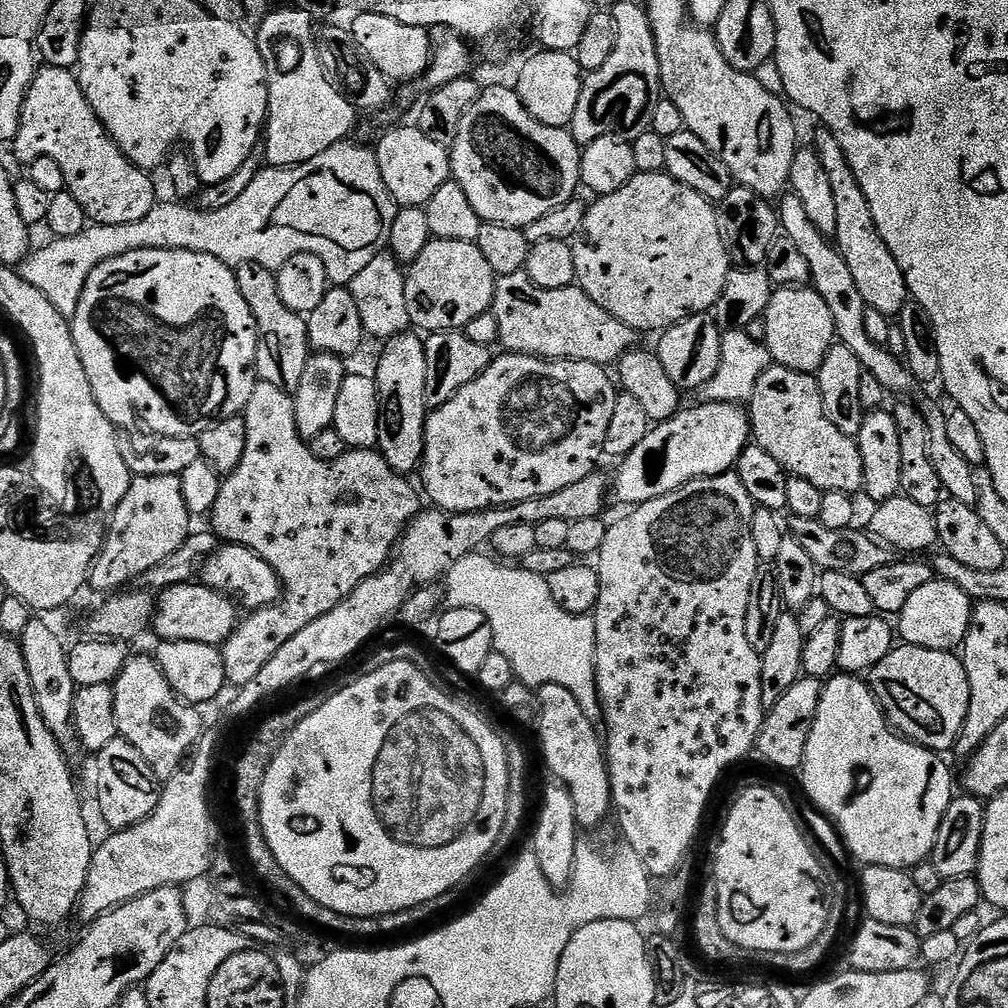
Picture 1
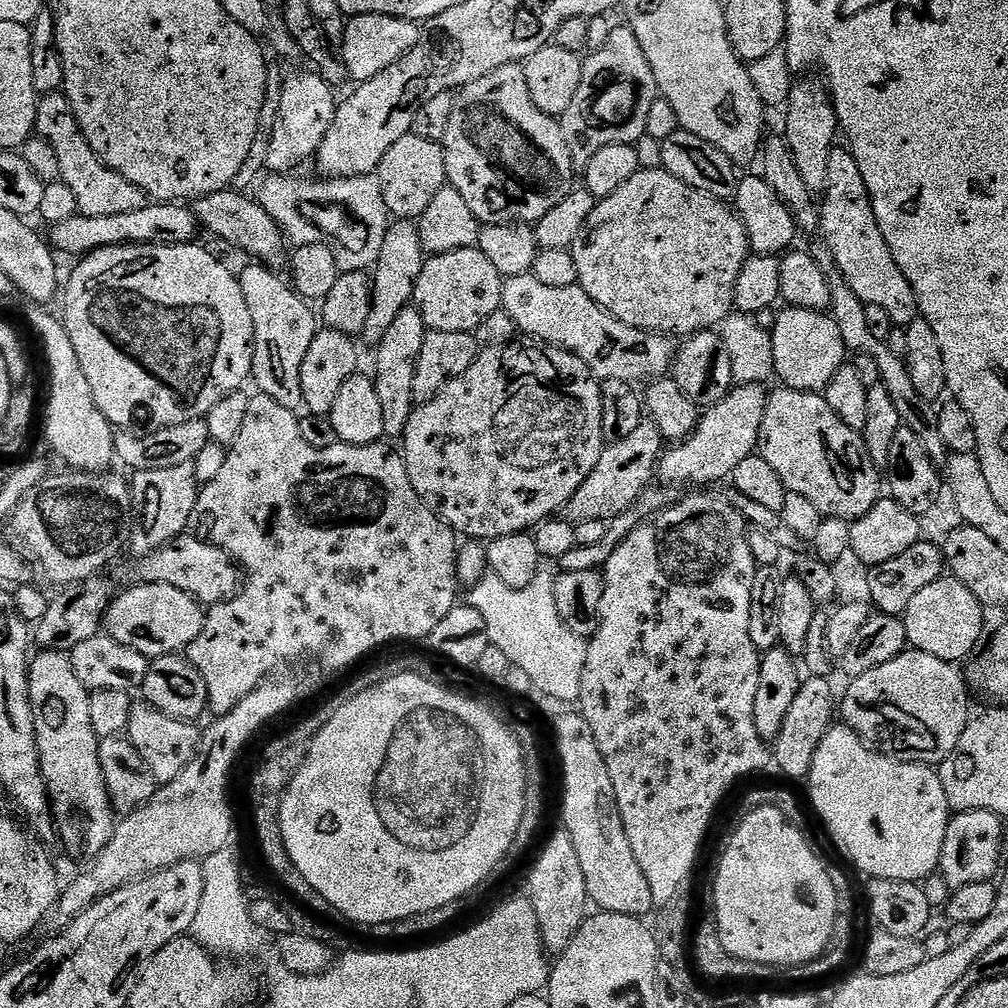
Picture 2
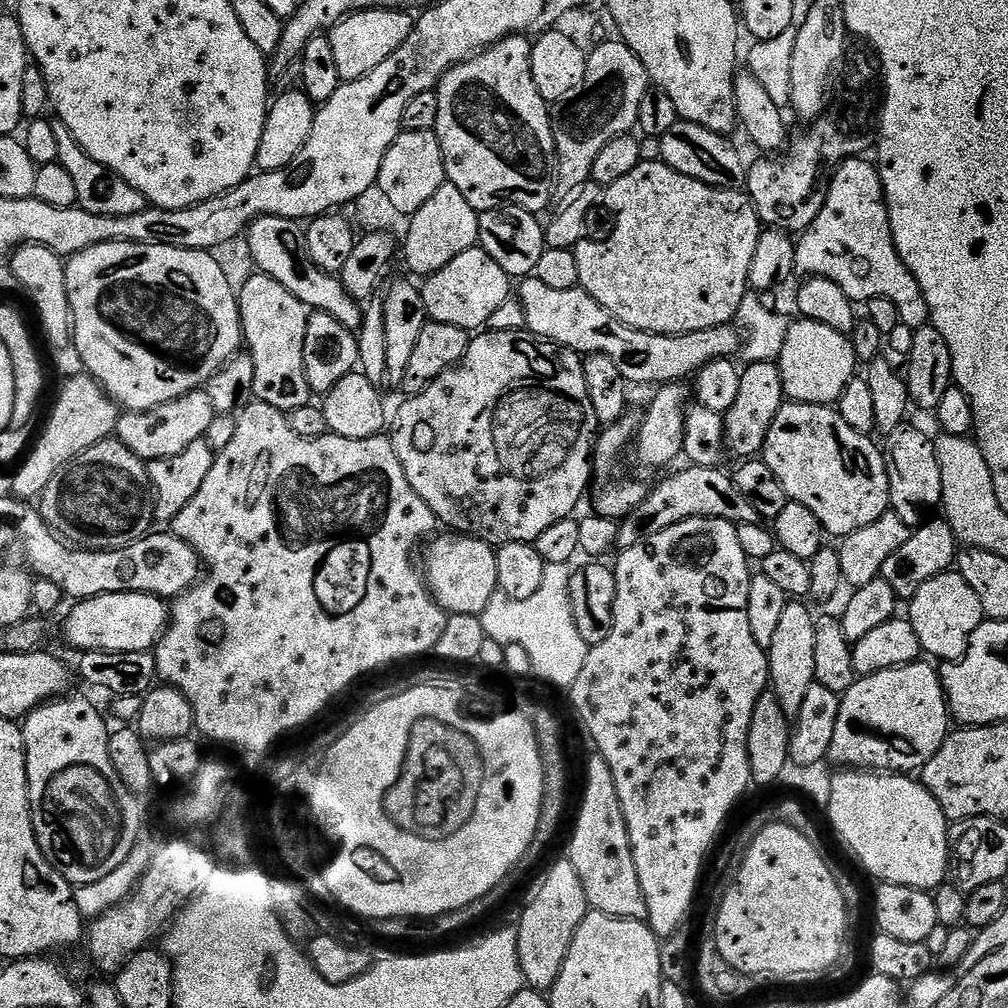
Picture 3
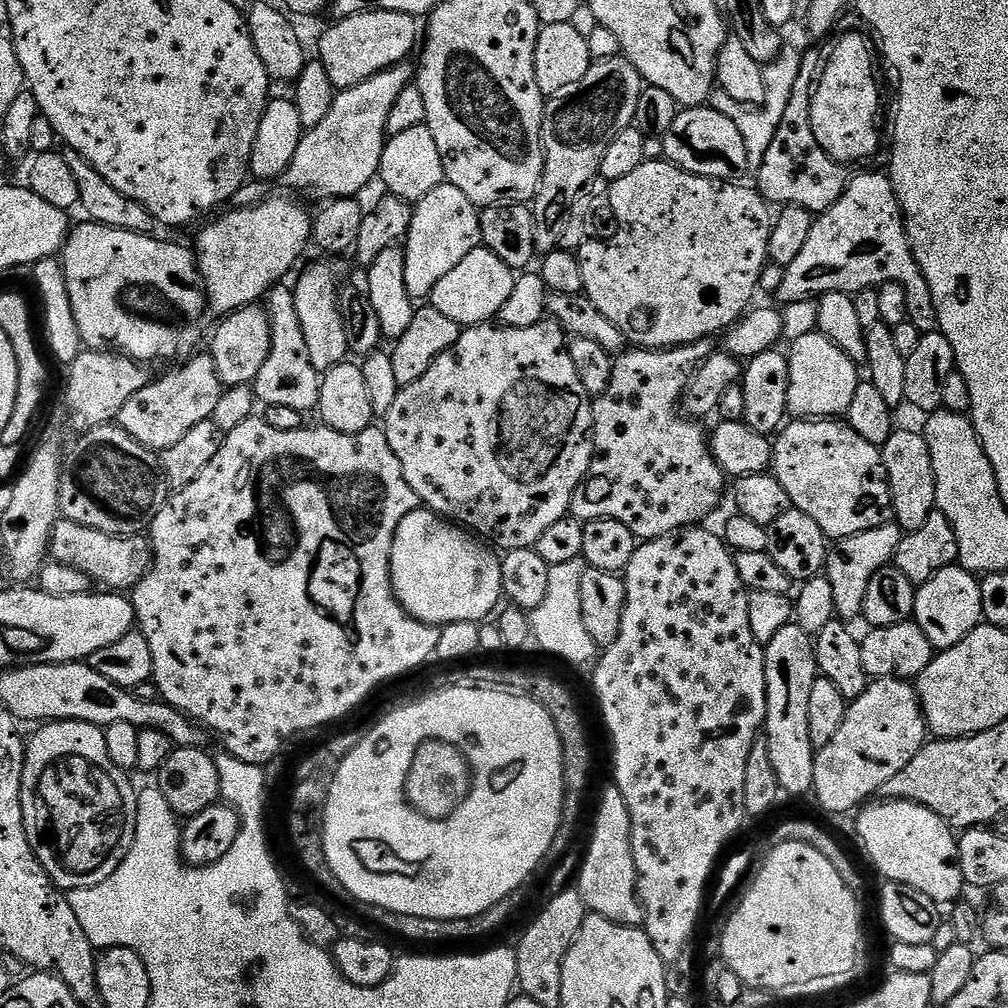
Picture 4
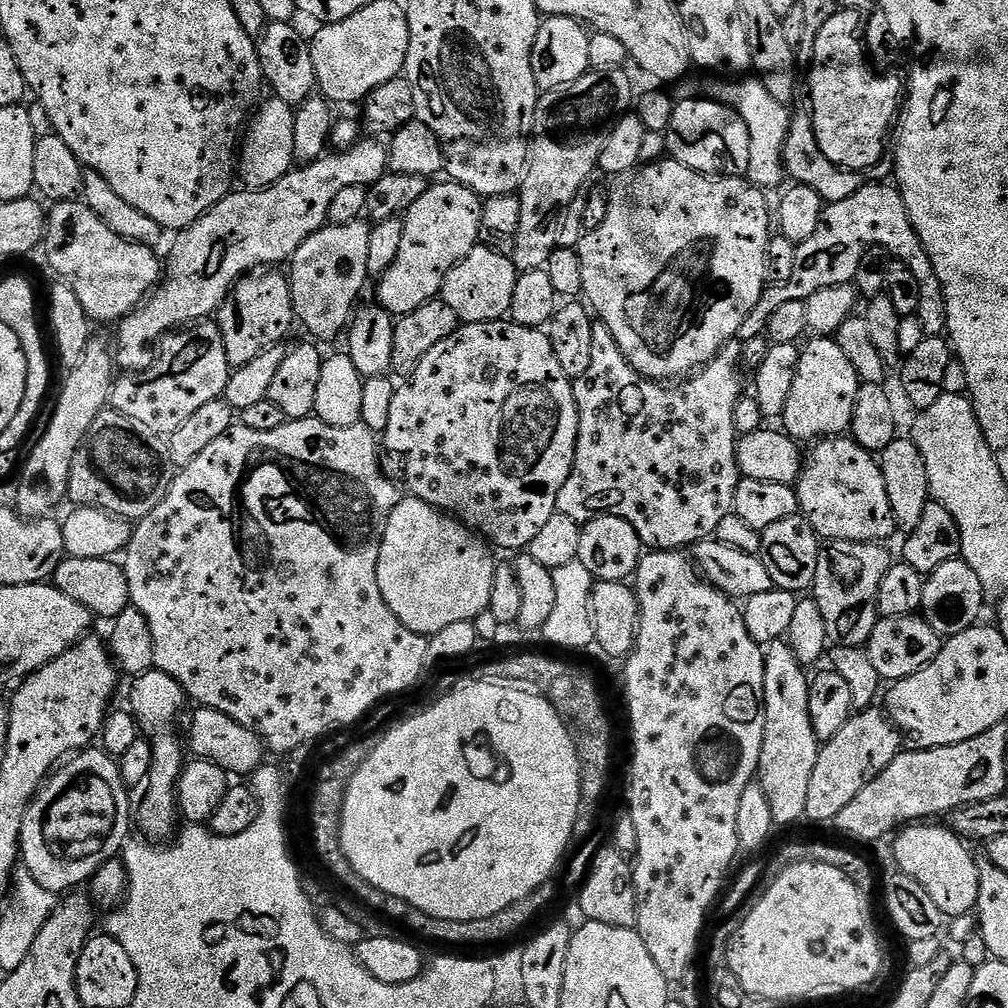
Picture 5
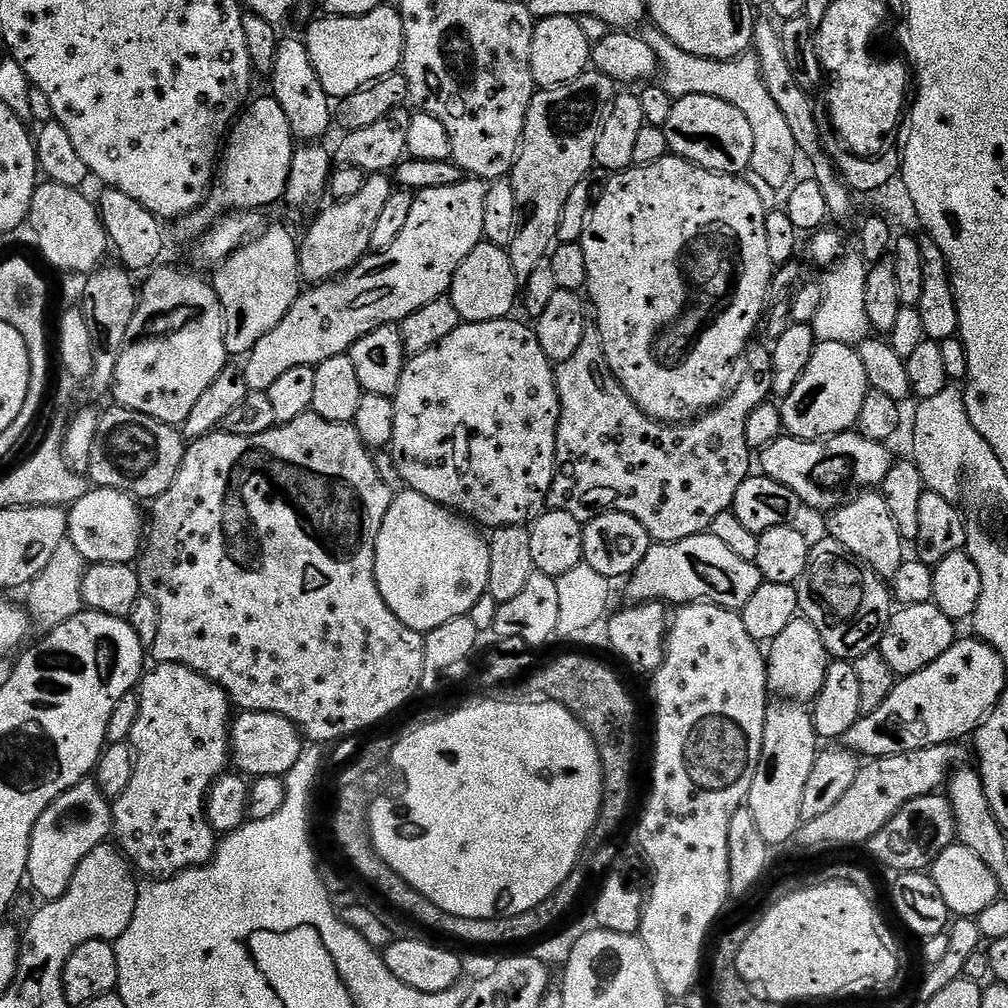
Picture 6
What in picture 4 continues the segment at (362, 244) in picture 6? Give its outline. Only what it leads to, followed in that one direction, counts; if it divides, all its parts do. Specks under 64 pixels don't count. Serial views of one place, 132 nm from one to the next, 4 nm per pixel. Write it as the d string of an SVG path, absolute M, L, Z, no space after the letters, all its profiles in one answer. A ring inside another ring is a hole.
M312 264L294 284L294 306L298 310L298 322L302 322L302 334L306 338L306 351L310 353L310 366L318 373L329 372L334 366L349 359L346 330L340 313L340 293L336 284L336 272L328 264Z

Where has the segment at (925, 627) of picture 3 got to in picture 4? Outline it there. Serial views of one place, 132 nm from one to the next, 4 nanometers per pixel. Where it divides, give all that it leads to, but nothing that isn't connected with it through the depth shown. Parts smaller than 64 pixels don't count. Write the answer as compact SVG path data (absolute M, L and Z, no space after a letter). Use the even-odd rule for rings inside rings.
M953 566L938 570L930 582L919 585L916 590L914 623L930 638L933 649L943 650L958 646L966 634L970 634L984 620L980 580L966 569Z

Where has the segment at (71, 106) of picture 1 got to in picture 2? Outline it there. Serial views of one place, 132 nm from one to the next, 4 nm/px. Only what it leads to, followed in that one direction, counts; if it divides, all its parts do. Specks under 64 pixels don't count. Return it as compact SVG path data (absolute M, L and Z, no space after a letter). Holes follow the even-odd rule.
M44 94L39 97L36 105L35 135L41 136L46 142L50 142L50 146L54 146L54 154L58 154L60 180L66 186L70 186L70 190L74 190L74 198L78 198L79 215L110 218L112 214L131 214L134 210L144 208L146 203L144 191L138 186L134 186L134 182L122 178L122 174L110 170L110 166L106 166L102 162L102 158L98 158L98 154L94 154L94 150L90 150L90 142L86 142L86 138L80 133L80 127L74 118L67 96L63 94Z

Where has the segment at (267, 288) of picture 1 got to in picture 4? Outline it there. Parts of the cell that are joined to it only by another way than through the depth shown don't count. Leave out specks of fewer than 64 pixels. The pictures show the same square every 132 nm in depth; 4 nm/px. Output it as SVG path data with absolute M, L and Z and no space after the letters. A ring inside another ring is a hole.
M277 286L268 291L266 311L270 318L272 341L270 358L258 374L254 396L264 406L290 406L290 410L308 414L320 407L321 373L310 366L310 353L306 351L306 338L302 334L302 322L298 322L298 310L294 306L294 291L291 287Z

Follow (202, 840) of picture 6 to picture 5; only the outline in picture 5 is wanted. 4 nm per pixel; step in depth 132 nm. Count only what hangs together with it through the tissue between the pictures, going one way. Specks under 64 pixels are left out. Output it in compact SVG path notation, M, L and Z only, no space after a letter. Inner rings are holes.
M155 670L135 677L132 684L132 705L130 711L140 723L140 731L152 742L153 762L150 774L143 789L144 797L138 800L138 828L152 842L168 842L177 831L178 805L176 803L176 784L180 780L180 771L184 769L185 761L172 760L182 752L182 740L176 737L176 719L186 705L186 697L182 686L170 678L170 674Z

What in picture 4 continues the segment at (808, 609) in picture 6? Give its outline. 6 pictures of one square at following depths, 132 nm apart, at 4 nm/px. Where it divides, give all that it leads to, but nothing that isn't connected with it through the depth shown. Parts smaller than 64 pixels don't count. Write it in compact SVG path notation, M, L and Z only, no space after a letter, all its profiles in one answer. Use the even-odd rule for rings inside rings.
M889 522L880 528L866 530L862 534L850 534L835 541L834 547L828 553L826 575L830 586L834 586L834 606L839 619L852 622L855 616L857 619L863 613L870 578L874 578L878 570L887 568L893 563L901 535L900 525Z

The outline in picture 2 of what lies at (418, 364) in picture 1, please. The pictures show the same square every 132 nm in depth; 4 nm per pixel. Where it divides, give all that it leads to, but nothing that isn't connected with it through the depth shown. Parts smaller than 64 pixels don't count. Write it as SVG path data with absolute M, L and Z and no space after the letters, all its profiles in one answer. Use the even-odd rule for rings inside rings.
M415 306L404 308L398 318L386 330L386 334L375 345L376 372L374 379L378 390L378 403L382 405L382 426L385 437L403 437L406 422L410 422L413 410L414 370L418 366L418 354L422 354L422 342L425 334L424 319Z

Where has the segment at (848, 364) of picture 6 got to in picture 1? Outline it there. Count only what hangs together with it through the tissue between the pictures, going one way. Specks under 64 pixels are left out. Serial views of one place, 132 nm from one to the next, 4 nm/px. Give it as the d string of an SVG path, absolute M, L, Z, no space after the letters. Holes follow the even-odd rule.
M797 286L794 288L776 288L773 291L768 309L764 311L762 325L764 324L764 336L762 343L768 347L768 353L779 367L789 368L795 372L819 373L826 354L837 343L834 330L834 314L830 314L826 302L822 302L822 294L818 294L811 286Z

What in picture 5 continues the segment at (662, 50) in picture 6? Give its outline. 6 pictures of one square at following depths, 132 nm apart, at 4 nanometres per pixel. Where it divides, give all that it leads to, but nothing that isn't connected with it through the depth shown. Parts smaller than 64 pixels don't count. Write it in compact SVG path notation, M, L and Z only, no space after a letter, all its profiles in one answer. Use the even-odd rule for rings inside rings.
M755 78L713 80L716 81L712 84L711 99L734 109L746 122L746 130L750 130L750 166L746 173L747 179L761 190L779 189L786 180L784 147L792 121L789 105L778 102L778 98L774 98L774 94L770 94L770 90L766 90L766 86L762 86L762 82Z

